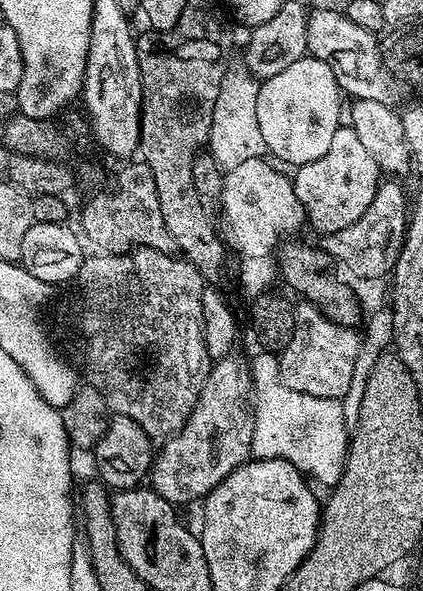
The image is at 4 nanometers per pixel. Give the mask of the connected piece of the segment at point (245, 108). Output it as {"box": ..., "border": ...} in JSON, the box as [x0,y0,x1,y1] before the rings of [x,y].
{"box":[208,67,266,171],"border":[[[230,67],[225,73],[225,82],[221,84],[219,98],[212,115],[211,134],[208,151],[224,171],[235,169],[250,158],[262,157],[266,153],[263,134],[260,133],[258,115],[255,114],[257,94],[260,83],[256,76],[244,67]]]}

